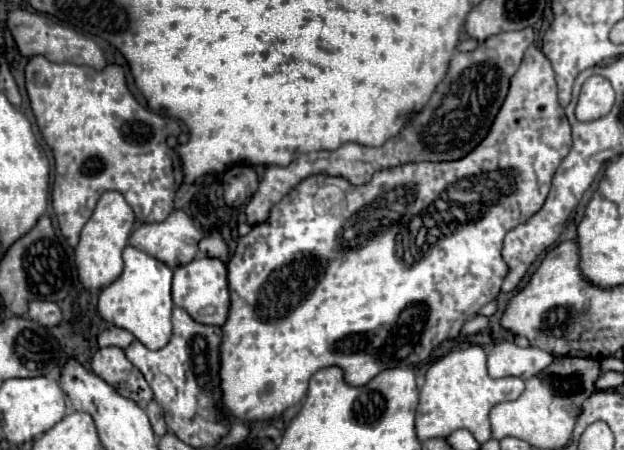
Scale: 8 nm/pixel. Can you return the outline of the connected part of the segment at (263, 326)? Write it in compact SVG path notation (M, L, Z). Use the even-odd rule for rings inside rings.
M530 45L524 53L524 59L520 63L520 69L510 81L510 91L504 99L504 105L500 113L496 115L496 123L492 125L492 131L488 137L476 147L470 155L466 155L460 161L452 163L408 163L392 169L382 169L374 173L372 181L362 187L348 187L340 189L334 183L348 183L338 177L326 177L326 175L312 175L304 179L290 195L286 195L272 211L266 223L252 227L252 231L246 237L238 239L238 249L232 255L228 263L228 283L230 283L230 315L228 321L222 325L222 343L220 343L220 411L224 411L224 419L228 423L234 421L268 421L274 417L280 417L288 407L302 401L302 397L308 391L308 379L324 367L340 367L344 371L344 381L352 387L362 387L370 379L374 379L380 371L388 367L410 367L414 363L420 363L430 357L432 349L438 347L442 341L458 337L460 327L464 321L474 319L478 309L490 303L502 287L502 281L508 273L508 267L500 255L502 251L502 239L504 235L520 225L526 223L542 205L550 191L552 177L560 165L560 161L568 155L572 147L572 135L570 135L570 123L564 115L564 109L558 103L556 95L556 79L552 65L548 57L536 47ZM266 241L266 249L262 253L254 253L254 259L246 259L246 249L250 243Z

